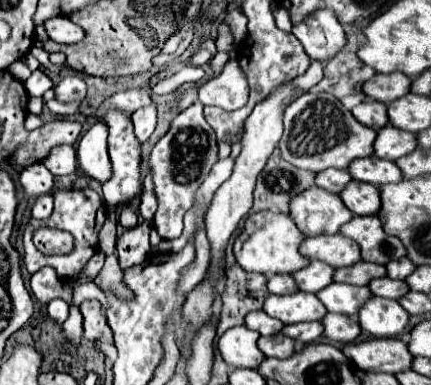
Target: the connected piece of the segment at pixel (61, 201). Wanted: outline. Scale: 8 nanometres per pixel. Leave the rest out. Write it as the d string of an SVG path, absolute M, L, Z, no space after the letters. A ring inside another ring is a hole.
M85 188L85 190L57 190L55 192L55 208L53 208L51 218L45 221L31 218L24 231L23 261L27 266L27 270L29 270L29 274L35 274L43 266L51 266L61 280L69 280L69 278L77 276L85 268L89 258L97 252L97 232L101 230L103 220L105 220L105 206L101 202L101 196L95 190L91 190L91 188ZM41 226L49 226L49 228L58 228L71 232L75 236L75 252L71 252L67 256L45 256L45 254L41 254L33 244L33 232Z

